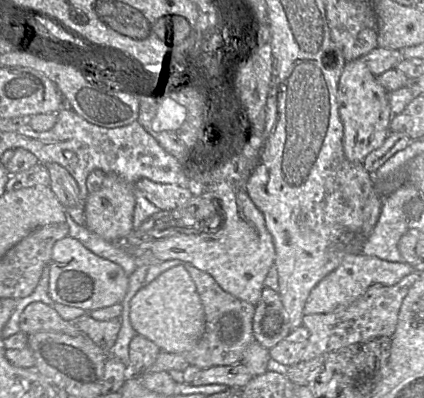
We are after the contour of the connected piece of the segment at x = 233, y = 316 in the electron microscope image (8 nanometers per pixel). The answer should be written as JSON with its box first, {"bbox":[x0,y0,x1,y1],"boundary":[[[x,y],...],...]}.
{"bbox":[136,264,255,382],"boundary":[[[187,264],[185,268],[196,285],[204,307],[205,331],[191,350],[178,353],[161,350],[155,362],[147,371],[139,373],[136,376],[141,377],[148,373],[167,371],[178,382],[182,382],[181,372],[192,365],[205,369],[211,366],[228,366],[241,363],[247,347],[254,341],[252,321],[255,313],[255,305],[223,290],[210,274],[191,264]]]}

